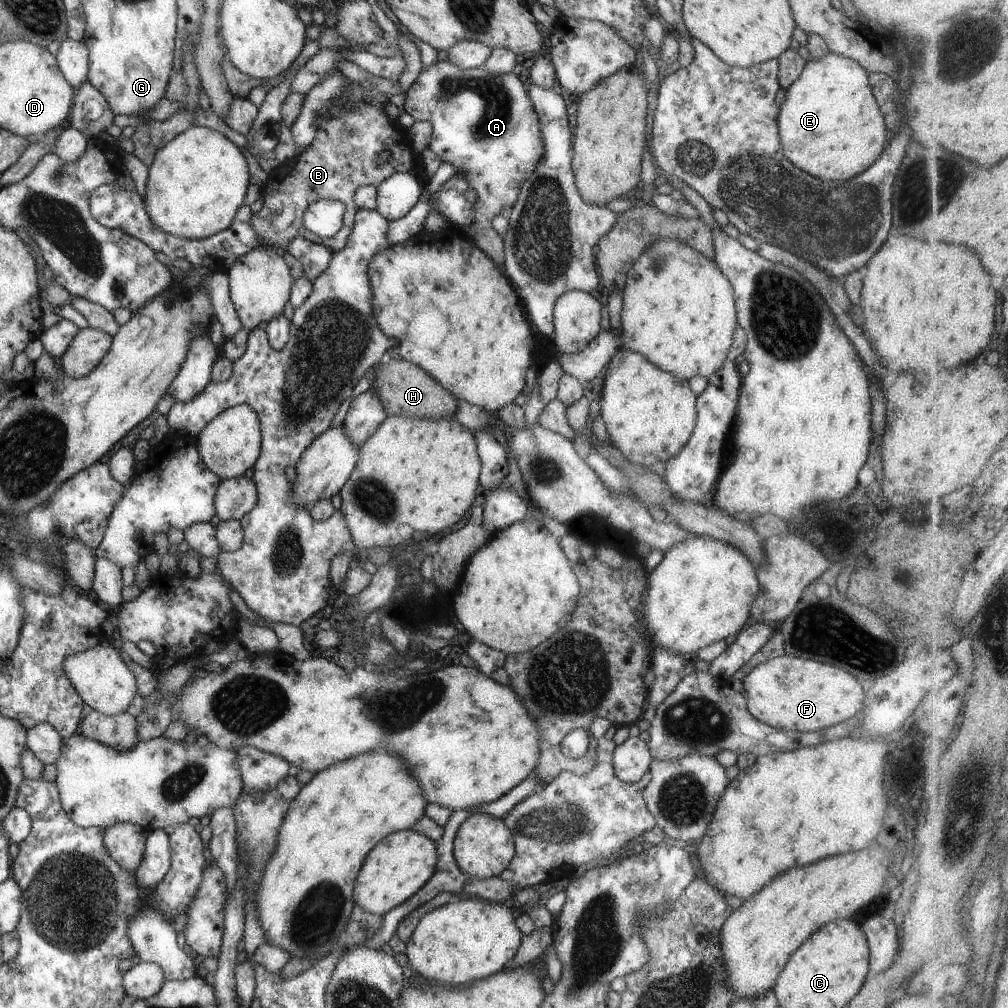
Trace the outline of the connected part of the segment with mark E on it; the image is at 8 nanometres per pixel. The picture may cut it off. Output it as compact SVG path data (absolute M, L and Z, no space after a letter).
M829 52L819 60L807 61L785 92L776 116L778 137L785 158L799 170L824 181L846 181L869 168L882 153L885 144L884 116L873 98L868 72L855 59Z

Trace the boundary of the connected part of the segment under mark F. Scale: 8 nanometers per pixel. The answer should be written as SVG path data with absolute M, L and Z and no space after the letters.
M785 655L755 664L742 678L742 685L748 711L757 721L797 732L827 729L845 719L853 722L862 708L866 689L865 684L861 686L851 674L835 666Z

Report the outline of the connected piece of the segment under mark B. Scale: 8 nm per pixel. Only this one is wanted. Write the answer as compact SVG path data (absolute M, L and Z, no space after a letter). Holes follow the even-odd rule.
M349 82L346 92L337 99L332 99L328 106L333 106L320 113L316 121L316 133L311 144L308 144L297 156L280 163L276 172L272 175L273 180L265 184L265 188L260 189L260 198L263 205L257 212L251 213L250 223L255 234L260 238L261 247L271 247L275 252L283 254L286 244L294 237L310 240L329 247L333 252L343 248L347 237L352 229L356 206L354 205L354 190L361 185L379 186L382 180L395 173L408 173L417 169L413 165L411 158L411 147L405 140L401 127L383 111L383 104L387 103L388 97L385 94L377 93L376 90L361 87L355 82ZM349 101L357 102L356 107L349 105ZM379 149L387 150L389 158L379 166L373 166L373 158L379 152ZM319 199L329 201L339 201L344 204L345 210L342 214L341 228L333 235L327 238L321 238L311 234L303 226L302 214L309 204Z

